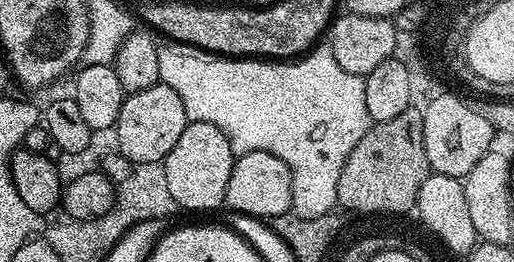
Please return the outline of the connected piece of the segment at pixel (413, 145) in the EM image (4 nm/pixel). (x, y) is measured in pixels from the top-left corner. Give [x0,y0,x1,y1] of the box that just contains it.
[339,109,431,209]

